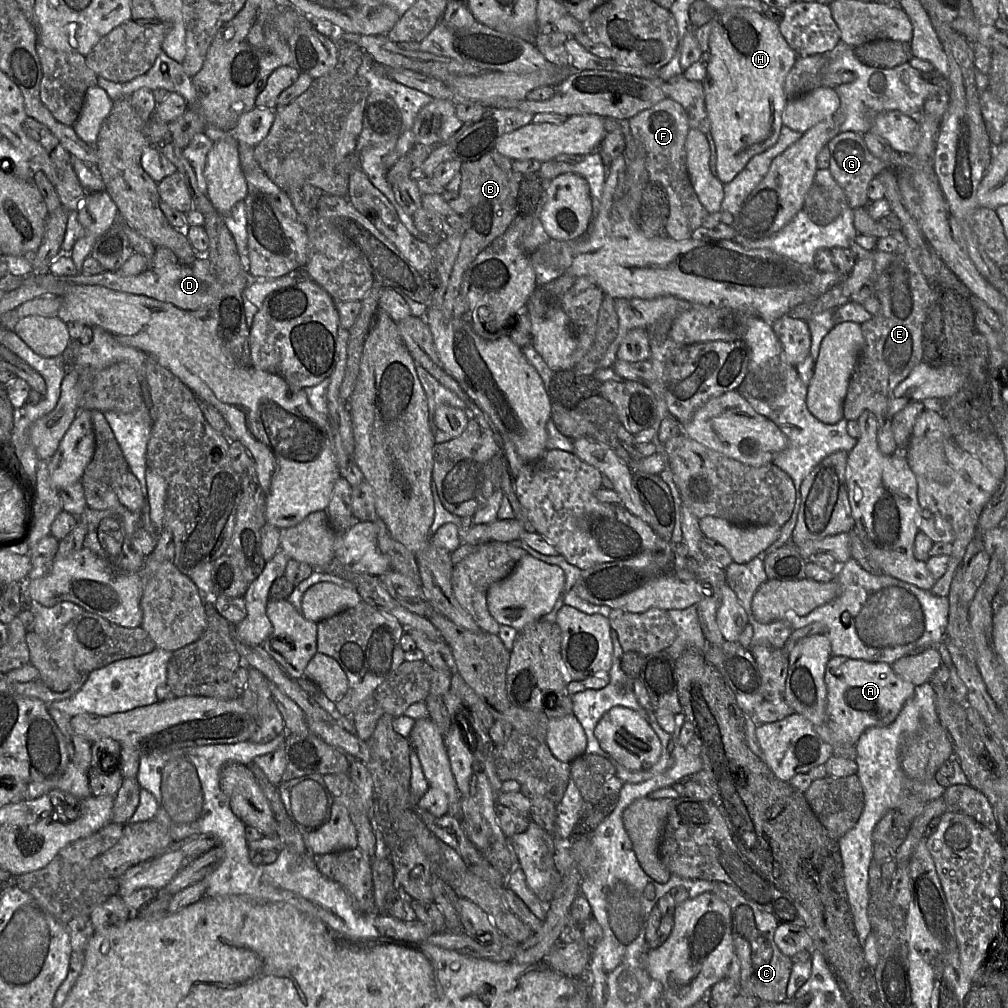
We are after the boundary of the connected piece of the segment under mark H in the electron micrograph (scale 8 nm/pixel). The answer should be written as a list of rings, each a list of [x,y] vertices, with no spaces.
[[[732,7],[717,12],[715,25],[709,37],[710,59],[704,79],[705,107],[710,121],[710,133],[716,148],[716,171],[723,183],[731,182],[749,160],[772,147],[778,140],[782,124],[782,112],[788,102],[784,91],[785,79],[796,61],[795,51],[782,36],[779,25],[761,13]]]

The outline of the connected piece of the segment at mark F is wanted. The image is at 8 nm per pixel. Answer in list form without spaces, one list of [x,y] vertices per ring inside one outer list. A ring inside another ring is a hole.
[[[665,98],[629,118],[628,122],[633,136],[645,149],[650,181],[661,186],[668,198],[666,235],[677,241],[692,239],[692,234],[702,226],[709,212],[699,201],[687,169],[685,142],[690,130],[687,113],[678,102]]]

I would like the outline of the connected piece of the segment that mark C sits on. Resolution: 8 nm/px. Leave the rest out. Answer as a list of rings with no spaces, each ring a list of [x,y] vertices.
[[[721,881],[712,882],[711,892],[730,908],[732,939],[740,963],[742,988],[761,1002],[782,1003],[787,999],[787,986],[794,963],[780,951],[774,941],[774,932],[779,923],[772,915],[750,903],[734,887]]]

